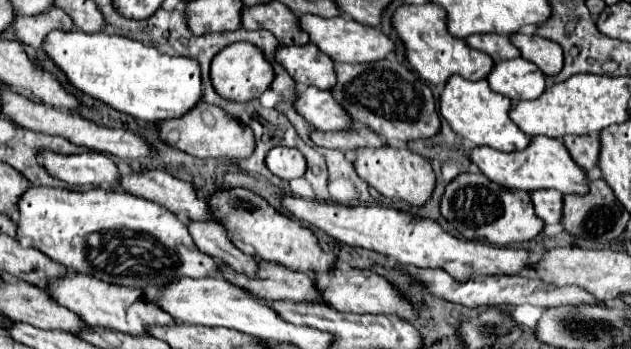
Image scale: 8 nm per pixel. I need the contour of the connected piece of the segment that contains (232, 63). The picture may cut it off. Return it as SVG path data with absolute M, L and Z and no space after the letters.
M233 43L227 45L225 49L221 49L211 63L211 81L215 91L231 101L251 101L261 97L261 93L265 89L271 87L273 83L273 65L267 61L265 53L261 53L261 49L257 49L253 43Z

